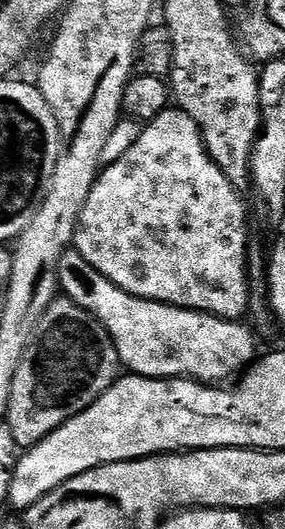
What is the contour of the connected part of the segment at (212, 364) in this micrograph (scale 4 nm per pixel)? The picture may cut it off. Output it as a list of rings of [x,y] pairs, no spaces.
[[[67,250],[67,252],[63,254],[62,260],[58,264],[58,286],[61,295],[65,297],[65,299],[76,302],[76,306],[88,310],[88,314],[92,314],[100,323],[102,323],[104,330],[108,330],[108,334],[112,338],[112,342],[118,351],[118,356],[122,360],[122,368],[125,369],[127,373],[136,376],[146,376],[150,380],[201,380],[203,384],[222,386],[227,382],[233,381],[235,377],[245,372],[259,355],[258,340],[254,337],[252,329],[245,328],[245,323],[236,320],[221,320],[221,318],[209,312],[194,312],[190,308],[177,308],[171,304],[161,304],[155,300],[145,300],[139,296],[128,294],[128,290],[120,290],[120,286],[116,286],[116,282],[104,278],[104,274],[100,274],[100,270],[96,270],[96,266],[92,266],[92,262],[85,260],[77,250]]]

